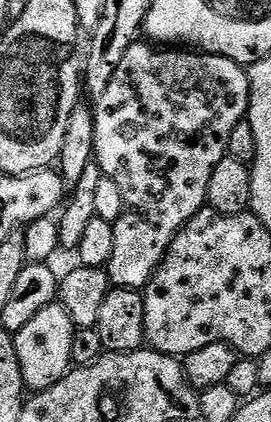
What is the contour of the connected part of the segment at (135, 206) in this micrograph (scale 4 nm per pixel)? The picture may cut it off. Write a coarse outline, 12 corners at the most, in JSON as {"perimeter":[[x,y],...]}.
{"perimeter":[[137,40],[94,102],[143,291],[245,121],[234,60]]}

